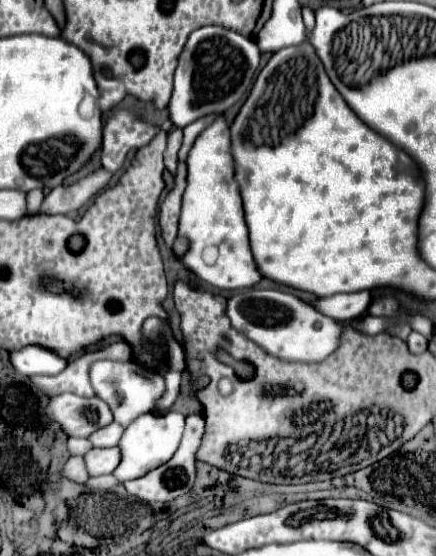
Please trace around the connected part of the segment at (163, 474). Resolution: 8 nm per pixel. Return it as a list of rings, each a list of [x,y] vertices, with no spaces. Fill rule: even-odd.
[[[188,415],[186,417],[186,431],[184,431],[184,437],[182,437],[182,443],[180,443],[180,449],[176,451],[176,455],[168,463],[160,465],[160,469],[146,473],[140,479],[126,481],[124,483],[126,491],[144,503],[172,501],[172,499],[188,493],[194,485],[194,479],[196,479],[196,451],[202,443],[202,435],[204,435],[204,417],[202,415]]]

